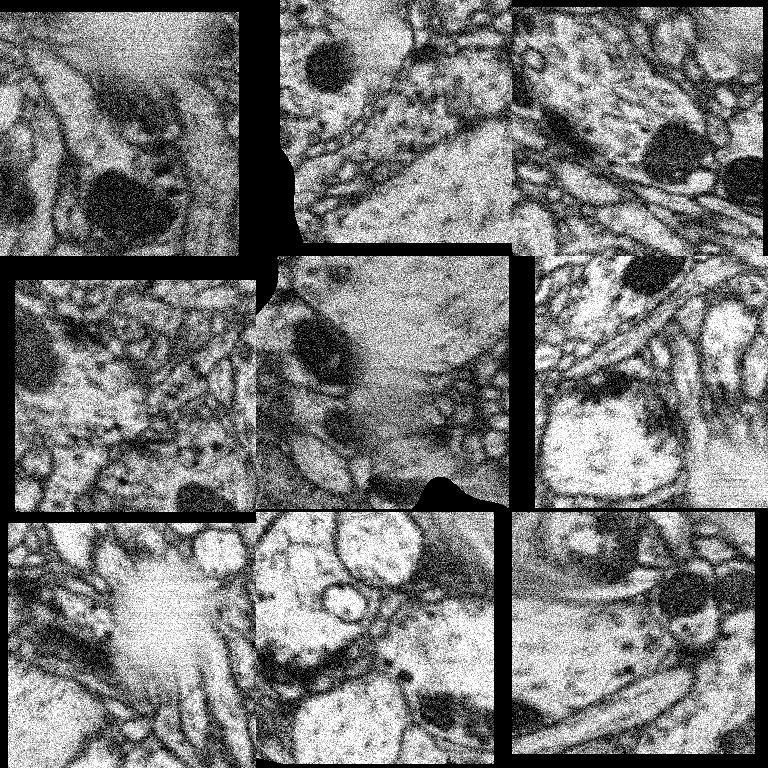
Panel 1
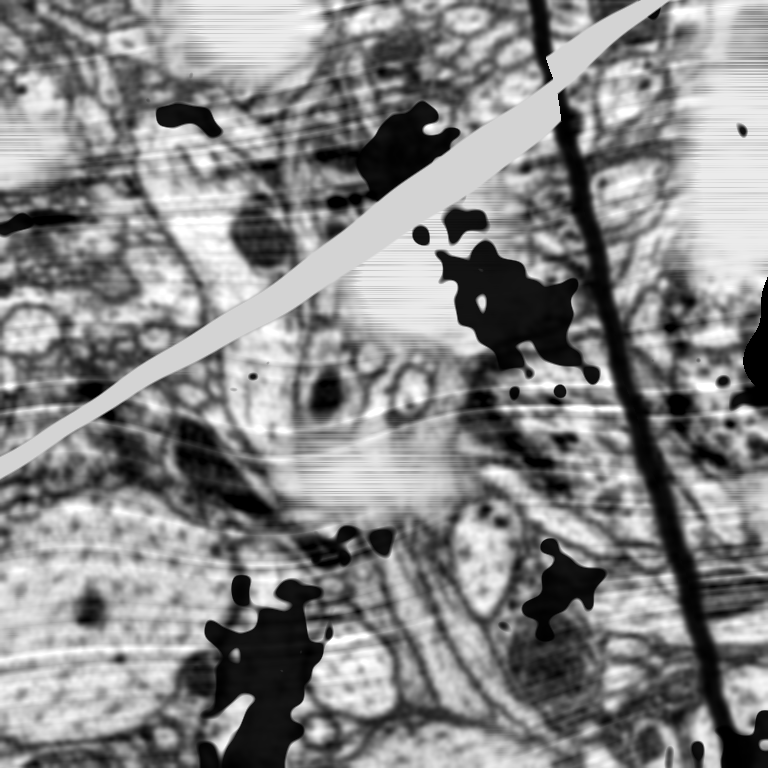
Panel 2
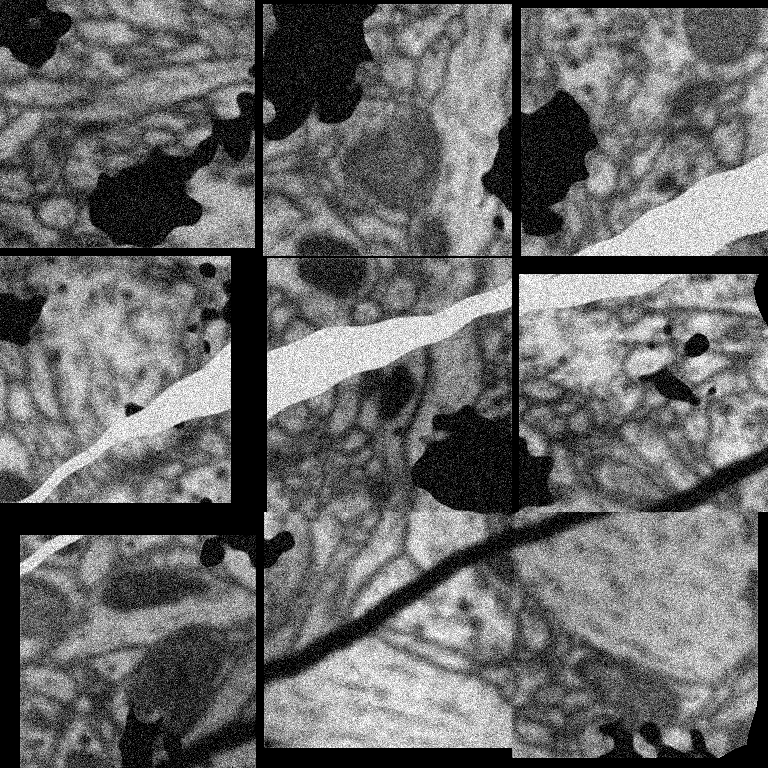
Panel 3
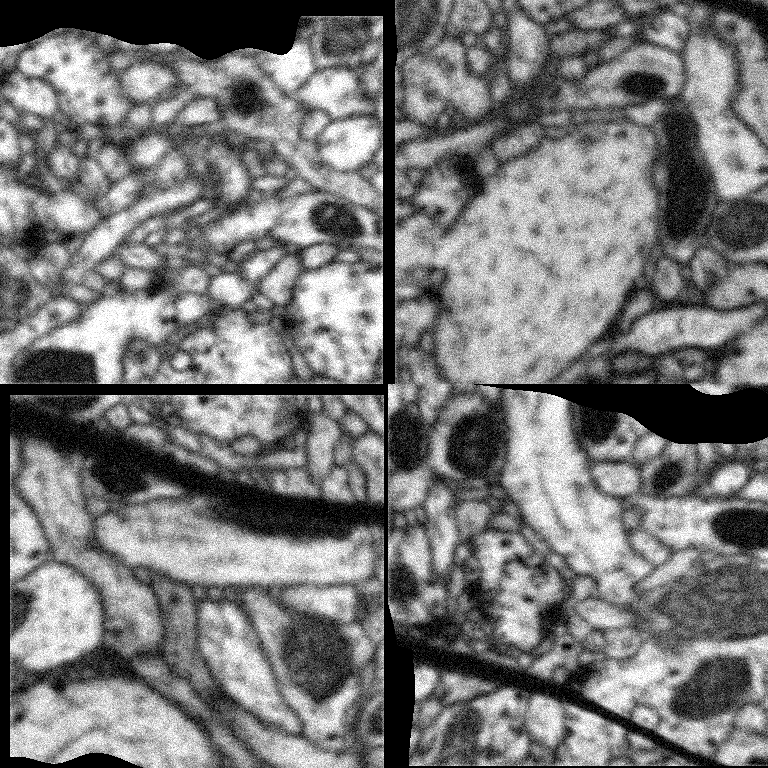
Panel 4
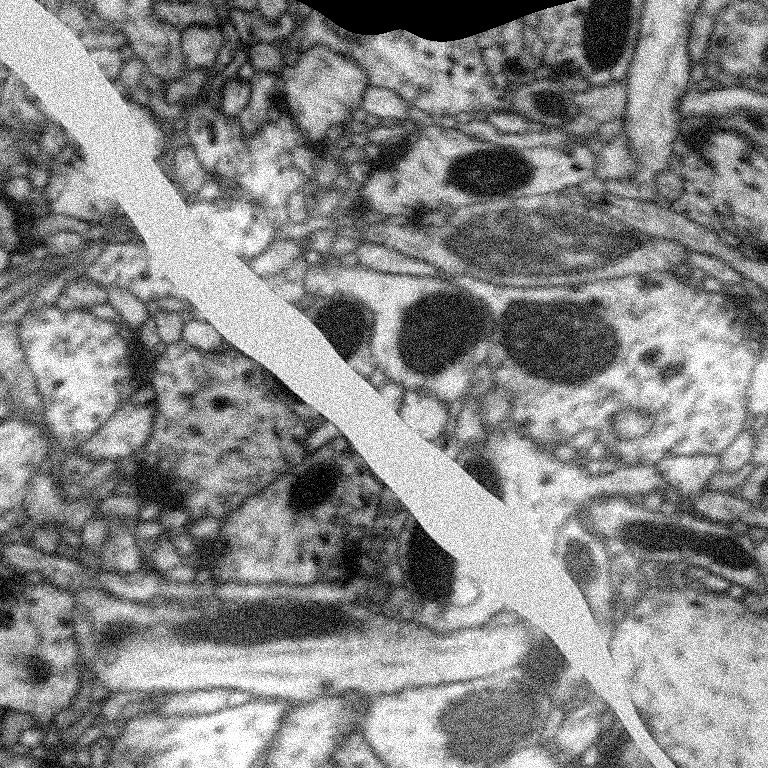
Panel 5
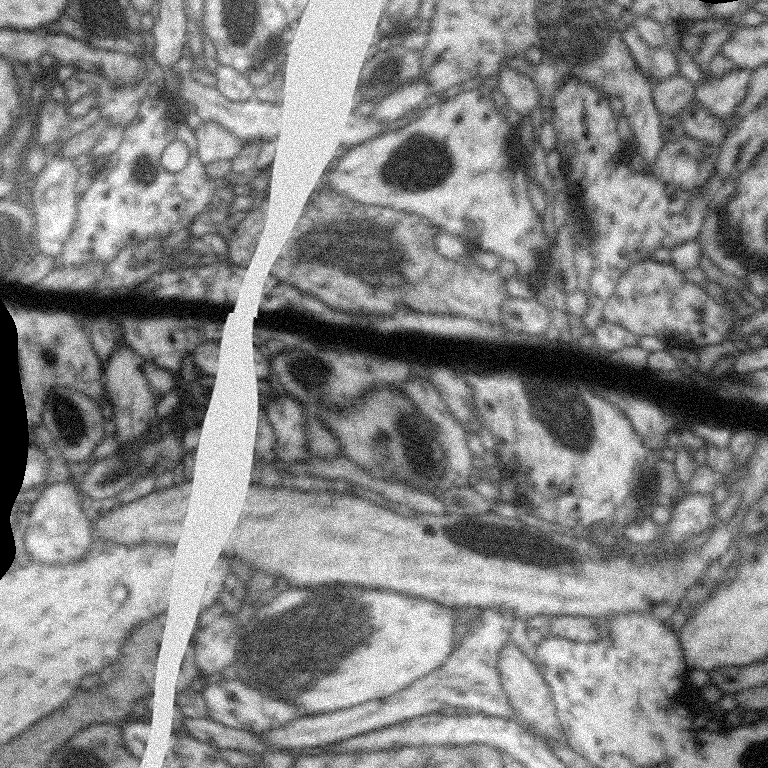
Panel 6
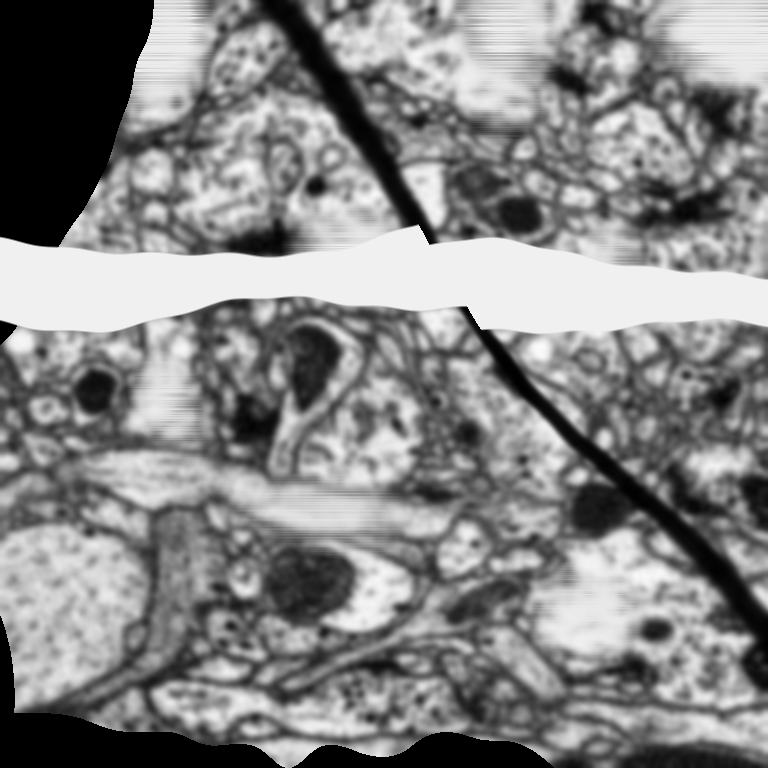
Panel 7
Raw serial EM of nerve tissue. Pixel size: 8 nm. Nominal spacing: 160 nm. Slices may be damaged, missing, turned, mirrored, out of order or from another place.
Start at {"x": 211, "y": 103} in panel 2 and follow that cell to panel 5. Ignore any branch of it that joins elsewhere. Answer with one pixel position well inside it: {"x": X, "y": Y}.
{"x": 614, "y": 164}

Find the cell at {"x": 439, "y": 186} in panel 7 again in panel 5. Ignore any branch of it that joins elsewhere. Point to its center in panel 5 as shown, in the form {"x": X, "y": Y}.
{"x": 422, "y": 330}

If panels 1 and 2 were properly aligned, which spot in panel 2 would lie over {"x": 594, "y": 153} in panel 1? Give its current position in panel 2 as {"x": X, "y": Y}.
{"x": 565, "y": 497}

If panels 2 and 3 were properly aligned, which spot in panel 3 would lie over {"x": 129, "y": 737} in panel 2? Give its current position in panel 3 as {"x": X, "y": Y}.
{"x": 575, "y": 648}

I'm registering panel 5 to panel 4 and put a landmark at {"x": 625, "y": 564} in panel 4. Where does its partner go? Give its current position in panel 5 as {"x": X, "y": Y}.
{"x": 631, "y": 185}

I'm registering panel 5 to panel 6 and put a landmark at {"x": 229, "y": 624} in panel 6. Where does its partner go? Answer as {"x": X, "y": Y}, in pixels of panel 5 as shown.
{"x": 573, "y": 697}

